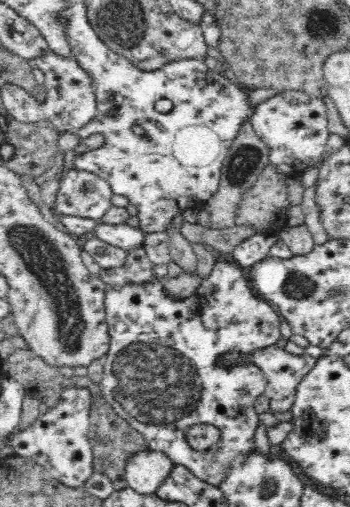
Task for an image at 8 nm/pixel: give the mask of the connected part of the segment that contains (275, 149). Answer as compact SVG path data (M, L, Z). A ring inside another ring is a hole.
M301 90L277 92L271 99L257 104L249 120L252 130L268 151L270 163L290 177L297 177L304 169L321 160L330 136L323 97L312 96Z

